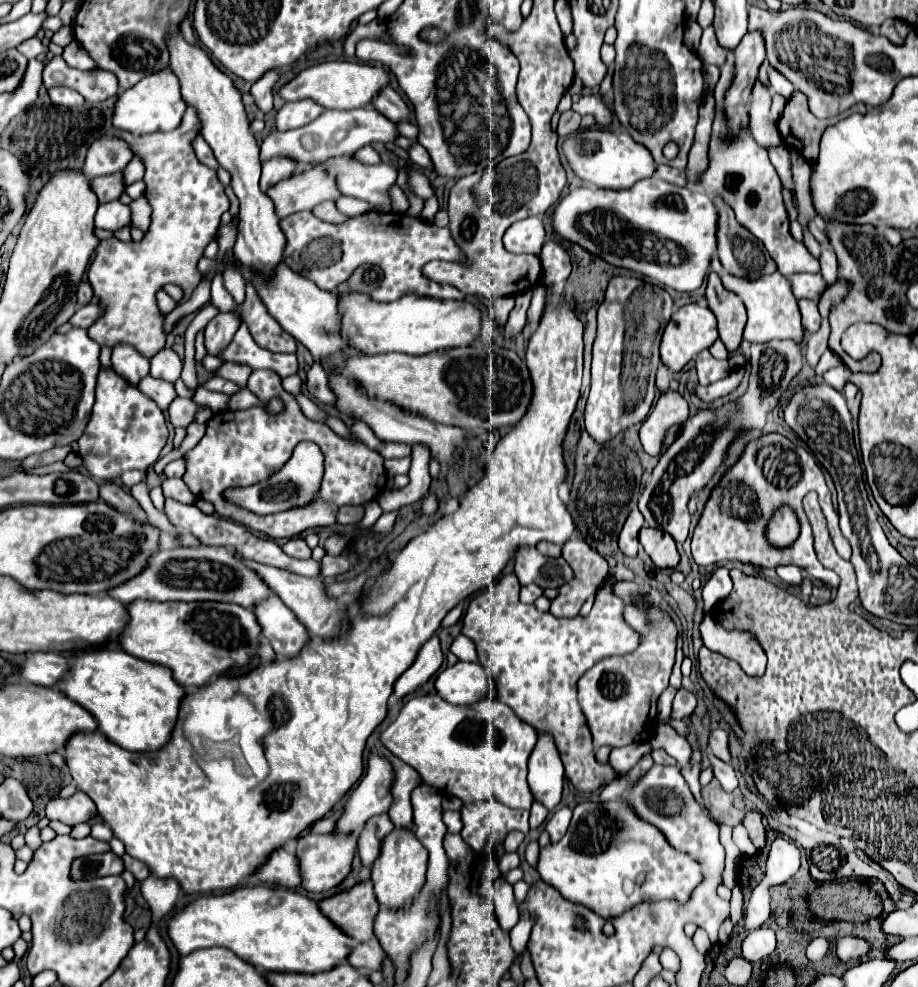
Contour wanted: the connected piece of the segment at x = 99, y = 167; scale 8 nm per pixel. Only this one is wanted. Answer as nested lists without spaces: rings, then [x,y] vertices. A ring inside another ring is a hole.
[[[104,134],[94,144],[90,144],[90,152],[84,160],[84,172],[90,178],[114,174],[126,168],[126,164],[134,158],[134,152],[130,152],[130,144],[118,136]]]

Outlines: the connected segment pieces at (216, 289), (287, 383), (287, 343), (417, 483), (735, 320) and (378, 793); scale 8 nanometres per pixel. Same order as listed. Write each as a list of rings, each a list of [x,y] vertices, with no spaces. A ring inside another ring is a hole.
[[[222,272],[216,274],[216,278],[212,280],[212,304],[220,308],[220,312],[226,312],[226,310],[238,310],[238,306],[234,304],[232,296],[224,290],[222,286]]]
[[[294,374],[294,376],[286,376],[282,378],[282,388],[290,394],[300,394],[302,392],[302,380]]]
[[[250,282],[246,283],[246,299],[240,306],[240,312],[254,342],[258,342],[262,348],[270,352],[296,352],[296,340],[284,332],[280,324],[266,312],[266,308],[258,300],[258,294]]]
[[[414,444],[412,446],[412,468],[408,472],[410,484],[402,490],[390,492],[390,508],[402,508],[406,504],[414,504],[422,500],[428,490],[430,490],[430,474],[428,474],[428,460],[430,452],[424,444]]]
[[[710,272],[708,276],[706,298],[710,310],[718,318],[720,340],[724,342],[728,352],[734,352],[742,342],[742,332],[746,324],[746,308],[742,306],[742,300],[722,288],[720,276],[716,272]]]
[[[372,752],[368,760],[368,770],[352,792],[350,800],[346,802],[332,832],[360,832],[366,820],[376,814],[388,812],[392,804],[392,780],[394,770],[390,762]]]

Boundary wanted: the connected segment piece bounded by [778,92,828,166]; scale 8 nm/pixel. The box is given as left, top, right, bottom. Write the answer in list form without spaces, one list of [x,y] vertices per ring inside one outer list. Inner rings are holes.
[[[794,92],[788,100],[782,118],[778,120],[778,130],[786,146],[796,148],[812,166],[818,156],[818,142],[822,132],[828,128],[828,120],[818,120],[806,104],[802,92]]]

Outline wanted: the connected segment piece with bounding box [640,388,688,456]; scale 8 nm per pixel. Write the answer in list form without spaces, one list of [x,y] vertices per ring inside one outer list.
[[[666,390],[658,396],[652,412],[640,428],[640,440],[646,452],[658,456],[662,440],[674,424],[682,424],[688,418],[688,402],[674,390]]]

